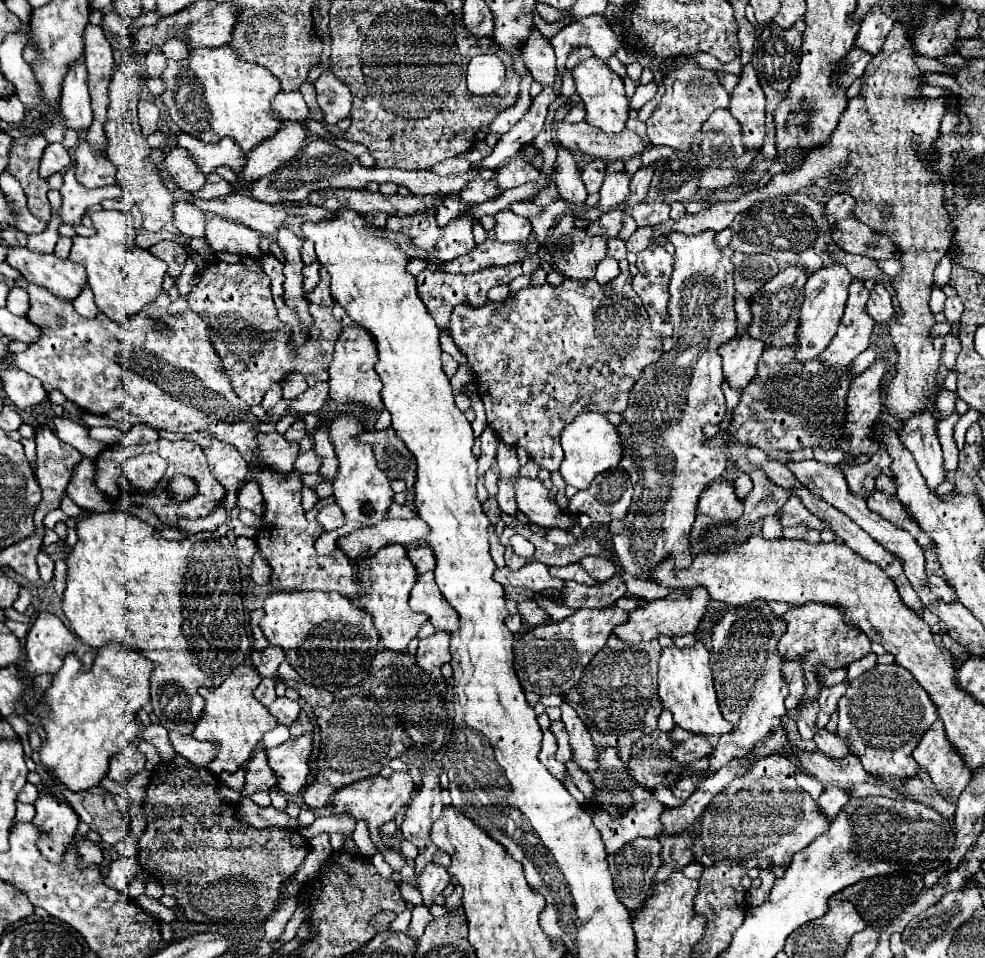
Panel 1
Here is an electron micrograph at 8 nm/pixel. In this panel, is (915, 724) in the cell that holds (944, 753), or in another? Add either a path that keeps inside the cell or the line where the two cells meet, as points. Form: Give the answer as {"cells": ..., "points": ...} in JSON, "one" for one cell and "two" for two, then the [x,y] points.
{"cells":"two","points":[[920,768],[919,764],[915,761],[913,751],[919,745],[921,737],[925,735],[929,727],[939,718]]}

